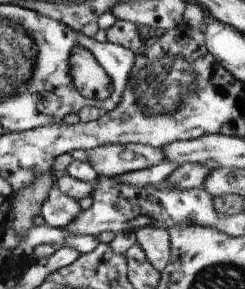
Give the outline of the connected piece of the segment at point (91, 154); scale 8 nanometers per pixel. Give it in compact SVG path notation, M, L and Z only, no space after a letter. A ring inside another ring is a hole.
M129 143L106 144L88 151L69 153L72 160L87 161L97 176L116 177L131 171L143 170L161 164L165 155L160 148Z

